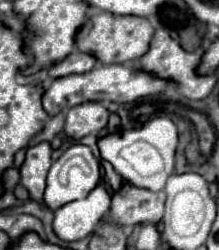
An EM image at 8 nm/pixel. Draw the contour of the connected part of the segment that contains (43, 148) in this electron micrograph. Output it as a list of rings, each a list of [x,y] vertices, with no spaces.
[[[39,143],[35,147],[27,149],[25,163],[21,167],[21,185],[29,191],[29,197],[37,203],[43,203],[43,191],[45,191],[45,177],[51,167],[51,145]]]

